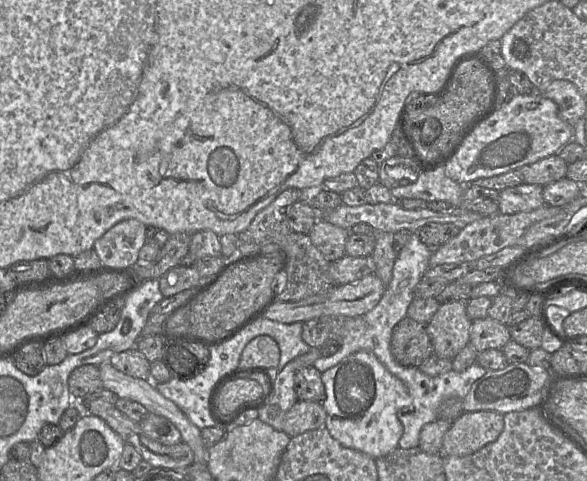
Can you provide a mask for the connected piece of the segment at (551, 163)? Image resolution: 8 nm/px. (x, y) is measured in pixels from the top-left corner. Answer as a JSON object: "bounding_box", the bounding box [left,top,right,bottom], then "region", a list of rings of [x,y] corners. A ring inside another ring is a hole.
{"bounding_box":[519,154,568,186],"region":[[[554,154],[519,168],[522,183],[545,186],[566,177],[568,164]]]}

